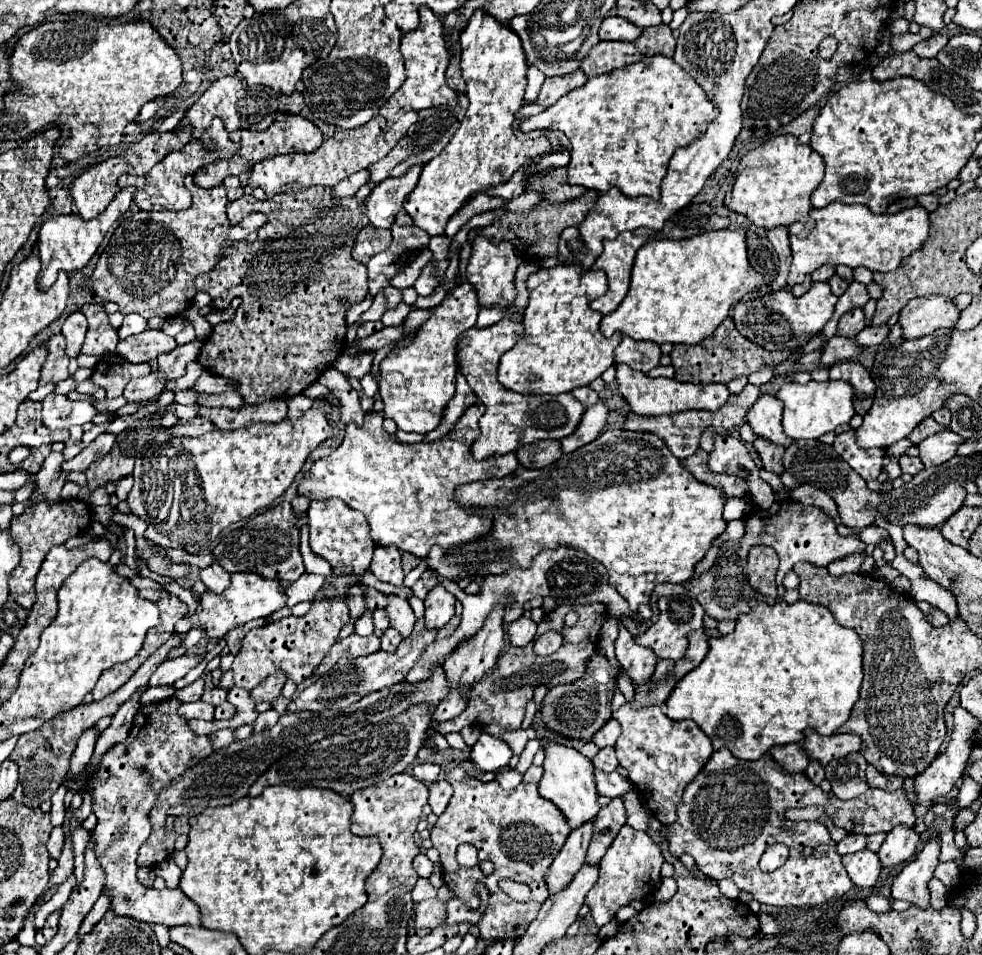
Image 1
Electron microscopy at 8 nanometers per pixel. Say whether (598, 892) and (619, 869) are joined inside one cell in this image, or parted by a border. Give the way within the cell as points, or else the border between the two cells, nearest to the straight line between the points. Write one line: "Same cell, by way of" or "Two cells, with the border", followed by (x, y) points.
Same cell, by way of (605, 878)

